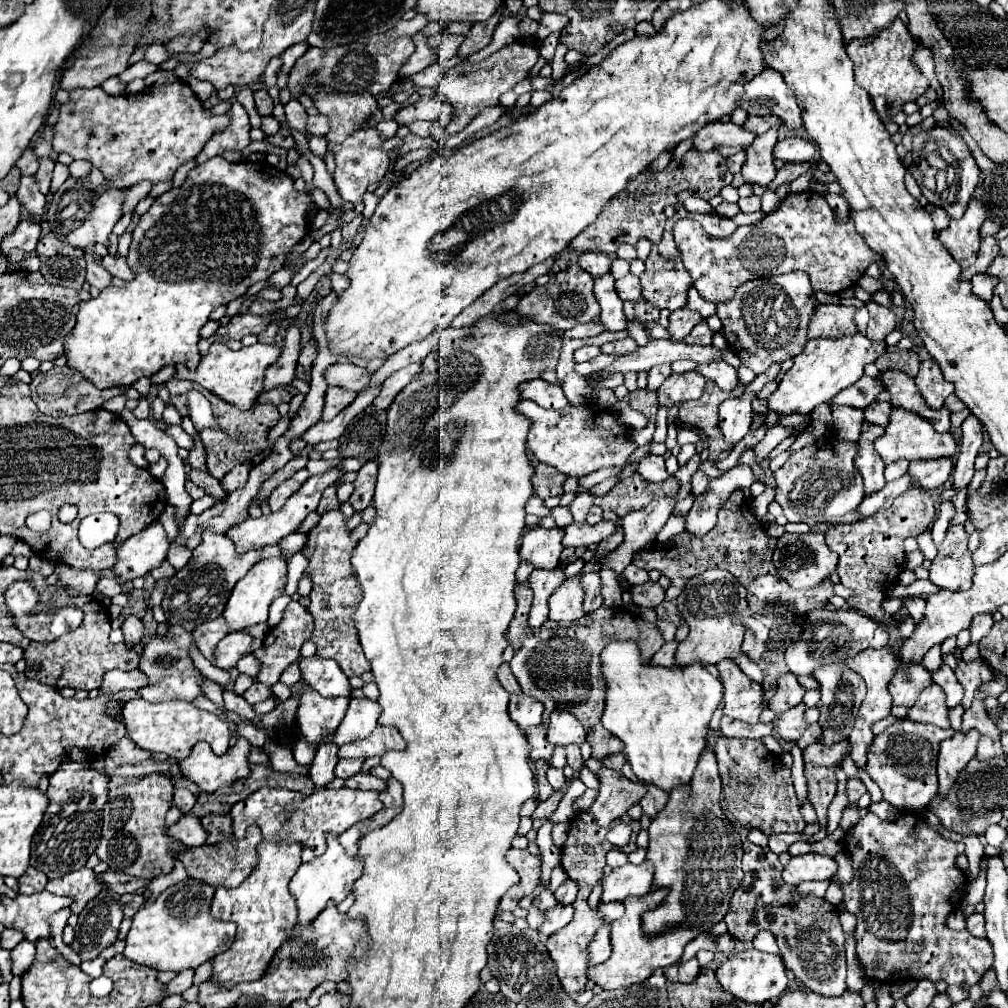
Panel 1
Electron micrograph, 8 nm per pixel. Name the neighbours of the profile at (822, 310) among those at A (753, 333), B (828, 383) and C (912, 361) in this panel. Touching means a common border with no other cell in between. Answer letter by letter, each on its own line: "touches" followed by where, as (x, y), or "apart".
A: touches (809, 320)
B: touches (833, 336)
C: apart

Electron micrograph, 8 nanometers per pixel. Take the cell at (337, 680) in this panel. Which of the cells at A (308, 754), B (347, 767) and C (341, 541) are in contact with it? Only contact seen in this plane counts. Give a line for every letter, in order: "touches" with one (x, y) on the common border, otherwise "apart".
A: apart
B: apart
C: touches (336, 663)

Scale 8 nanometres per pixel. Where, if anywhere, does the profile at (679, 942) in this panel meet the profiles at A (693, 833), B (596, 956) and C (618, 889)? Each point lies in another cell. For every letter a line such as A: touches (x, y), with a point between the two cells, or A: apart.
A: touches (653, 909)
B: touches (611, 948)
C: touches (638, 896)

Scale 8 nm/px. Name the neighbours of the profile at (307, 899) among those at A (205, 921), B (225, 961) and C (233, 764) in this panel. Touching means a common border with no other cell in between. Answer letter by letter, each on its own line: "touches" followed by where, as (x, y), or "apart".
A: apart
B: touches (292, 893)
C: apart

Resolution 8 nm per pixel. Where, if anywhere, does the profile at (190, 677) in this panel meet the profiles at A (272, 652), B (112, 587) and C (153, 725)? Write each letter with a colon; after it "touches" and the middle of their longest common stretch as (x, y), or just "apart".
A: apart
B: apart
C: touches (164, 700)

